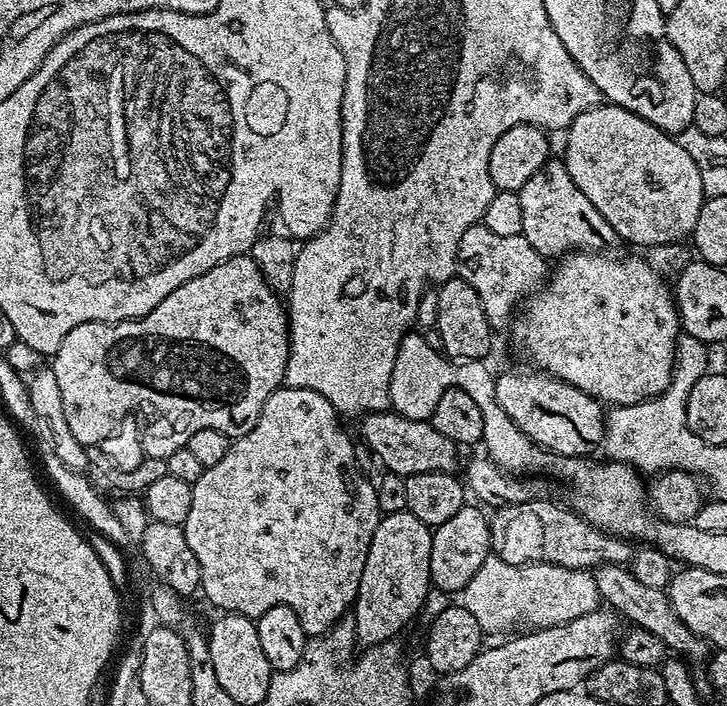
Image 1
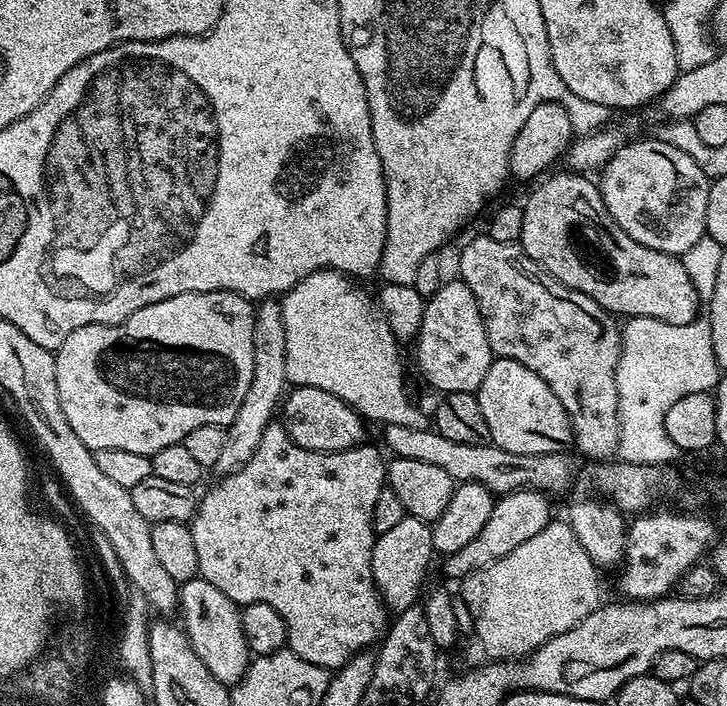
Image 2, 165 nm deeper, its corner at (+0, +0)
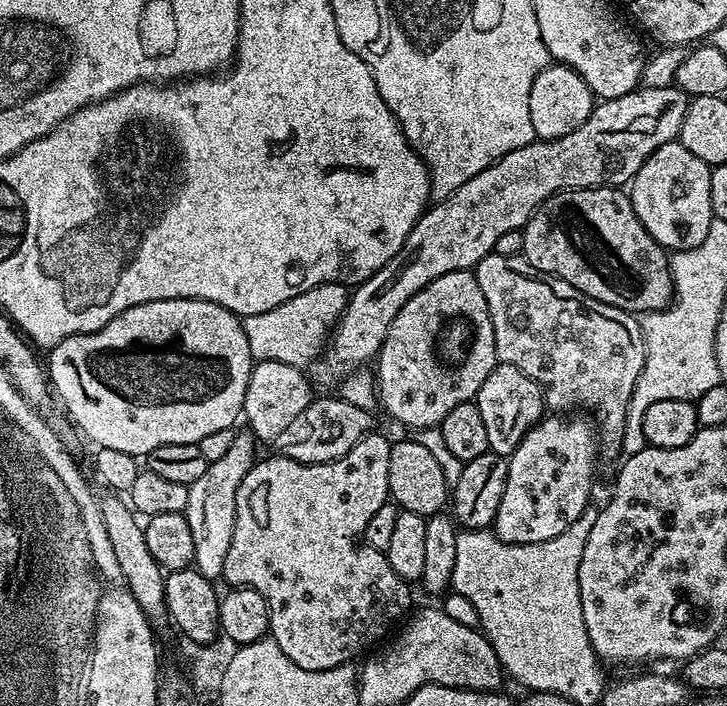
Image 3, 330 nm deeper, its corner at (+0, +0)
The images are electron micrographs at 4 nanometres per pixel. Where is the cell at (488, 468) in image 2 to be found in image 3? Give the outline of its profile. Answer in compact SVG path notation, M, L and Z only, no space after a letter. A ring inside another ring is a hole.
M317 395L306 406L306 410L302 410L302 414L298 414L298 418L294 418L294 422L290 422L290 426L282 434L278 434L274 442L275 451L303 464L334 462L350 454L352 447L373 431L372 415L369 409L354 406L354 402L344 399L343 395Z

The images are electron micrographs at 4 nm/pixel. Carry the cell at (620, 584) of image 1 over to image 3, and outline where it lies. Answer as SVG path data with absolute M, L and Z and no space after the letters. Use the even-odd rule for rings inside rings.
M493 251L476 264L474 275L490 310L497 361L522 370L522 374L540 385L544 390L545 405L553 413L568 414L573 410L589 408L598 433L599 455L608 460L621 455L630 398L646 362L646 346L639 319L633 313L623 312L621 308L582 294L562 278L530 266L523 255L507 256Z

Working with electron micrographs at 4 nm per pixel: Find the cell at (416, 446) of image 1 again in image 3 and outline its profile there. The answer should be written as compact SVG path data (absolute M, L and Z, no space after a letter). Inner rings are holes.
M257 360L252 365L250 382L246 386L243 419L248 419L247 431L256 437L257 441L275 442L278 434L282 434L302 410L314 399L314 391L308 385L305 373L286 362L270 362Z

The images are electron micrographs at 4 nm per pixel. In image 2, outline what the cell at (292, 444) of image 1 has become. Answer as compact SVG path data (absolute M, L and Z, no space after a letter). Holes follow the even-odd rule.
M273 422L269 424L266 434L262 434L262 442L258 442L258 450L254 450L252 457L237 472L227 473L205 496L203 493L199 497L196 515L190 521L194 547L198 553L199 579L210 582L210 586L218 586L218 590L222 590L222 594L226 594L226 598L230 598L238 606L254 602L274 606L274 610L282 614L282 622L286 622L287 647L290 651L314 666L329 670L341 668L356 653L375 645L383 637L390 623L389 609L380 599L372 573L372 547L376 545L377 538L377 533L372 530L372 515L374 501L386 486L386 464L383 459L356 460L360 451L359 447L355 447L348 448L345 452L311 452L293 442L283 423Z

